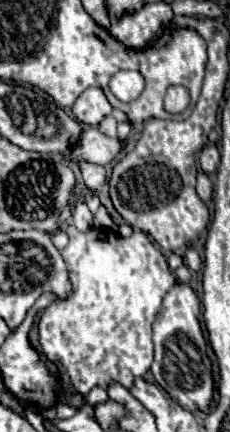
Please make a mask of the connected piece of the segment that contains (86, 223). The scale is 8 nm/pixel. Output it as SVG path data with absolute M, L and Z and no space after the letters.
M83 202L75 204L75 208L73 208L73 220L75 220L77 230L81 230L81 232L89 232L93 228L93 214L89 212L87 204L83 204Z

